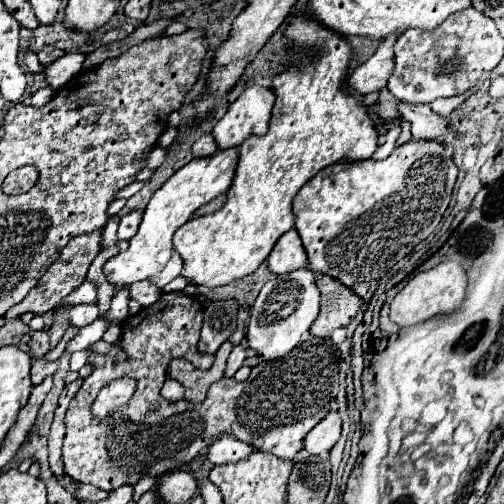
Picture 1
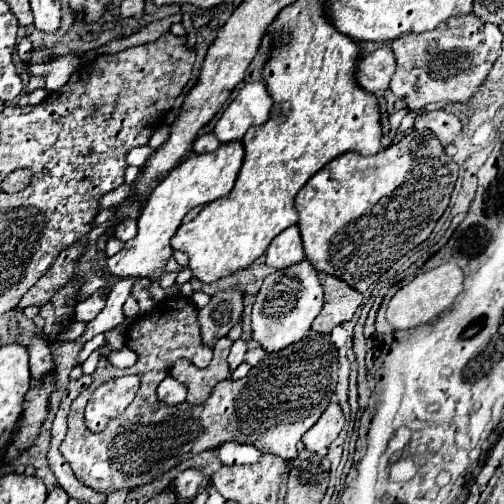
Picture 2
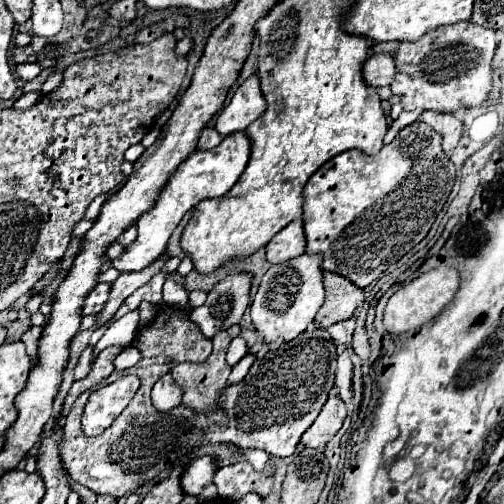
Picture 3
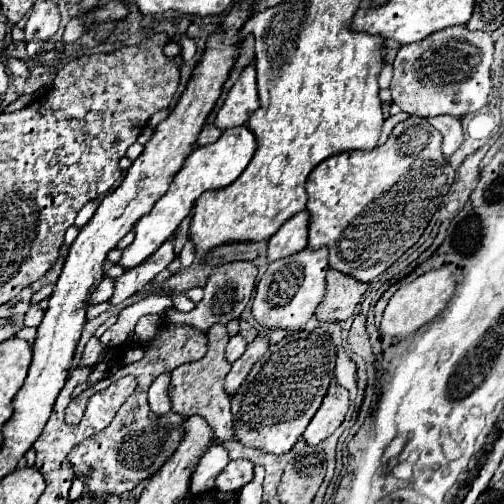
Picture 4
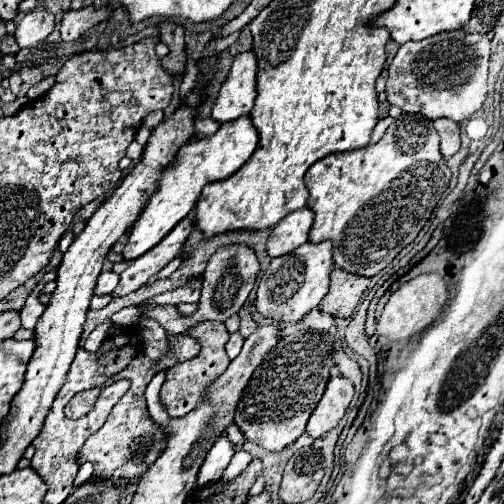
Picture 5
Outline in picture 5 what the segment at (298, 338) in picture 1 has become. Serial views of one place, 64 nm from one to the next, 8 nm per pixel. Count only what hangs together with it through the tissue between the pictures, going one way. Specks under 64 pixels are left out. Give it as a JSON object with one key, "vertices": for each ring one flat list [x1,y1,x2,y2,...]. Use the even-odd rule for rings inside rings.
{"vertices":[[306,242,294,252,286,256,278,256,270,262,268,270,258,282,256,292,256,310,262,318,270,318,274,322,298,322,312,308,316,308,324,294,328,294,330,286,330,270,332,270,332,242,312,244],[304,274,304,280,302,280]]}

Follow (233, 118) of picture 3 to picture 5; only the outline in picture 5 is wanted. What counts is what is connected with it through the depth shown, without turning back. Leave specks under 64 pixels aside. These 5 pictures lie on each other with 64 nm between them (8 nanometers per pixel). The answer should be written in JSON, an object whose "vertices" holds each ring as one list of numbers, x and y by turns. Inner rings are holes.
{"vertices":[[244,52,236,56,230,78,222,86,218,100,212,108,212,118,218,124,234,122,252,112,256,100,256,58,254,52]]}

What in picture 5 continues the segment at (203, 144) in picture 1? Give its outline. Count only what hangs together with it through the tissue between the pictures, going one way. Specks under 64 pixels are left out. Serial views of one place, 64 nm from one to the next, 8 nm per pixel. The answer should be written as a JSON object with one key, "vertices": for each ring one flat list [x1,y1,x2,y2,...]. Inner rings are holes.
{"vertices":[[198,118,196,120,196,134,198,138,206,138,216,134,216,130,220,128,220,124,216,124,212,118]]}

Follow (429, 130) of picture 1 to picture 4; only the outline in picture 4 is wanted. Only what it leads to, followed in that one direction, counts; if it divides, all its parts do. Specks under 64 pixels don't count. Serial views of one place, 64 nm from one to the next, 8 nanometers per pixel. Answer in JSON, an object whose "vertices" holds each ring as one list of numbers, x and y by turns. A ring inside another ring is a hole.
{"vertices":[[432,116,432,118,426,118,438,132,442,132,444,136,444,144,442,144,442,150,444,150,444,156,452,156,458,146,462,144,462,124,460,124,460,118,454,118,454,116]]}

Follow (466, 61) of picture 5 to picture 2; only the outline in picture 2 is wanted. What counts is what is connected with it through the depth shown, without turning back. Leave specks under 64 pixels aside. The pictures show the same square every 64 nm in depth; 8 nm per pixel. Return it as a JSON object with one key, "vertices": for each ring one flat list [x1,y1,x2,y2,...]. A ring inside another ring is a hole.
{"vertices":[[474,14,446,20,440,28,424,32,424,36,408,32,392,42,396,54,396,72,390,90,406,102,410,110,422,110,434,102,464,102,474,96,486,82,492,64,502,50,502,32,496,24,482,22]]}

